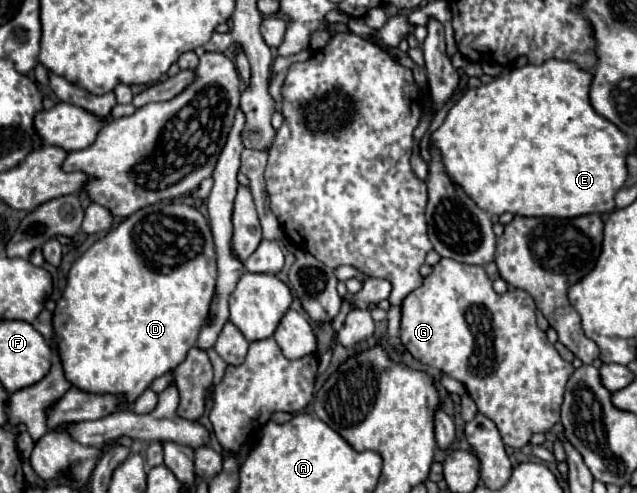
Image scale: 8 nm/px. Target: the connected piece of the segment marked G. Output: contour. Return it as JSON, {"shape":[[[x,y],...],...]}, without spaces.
{"shape":[[[441,259],[441,261],[433,267],[433,273],[431,273],[429,277],[425,277],[423,287],[419,287],[419,289],[415,289],[411,295],[407,295],[407,299],[403,301],[401,309],[403,309],[403,315],[401,315],[401,331],[399,331],[399,335],[401,335],[401,343],[407,347],[407,351],[409,351],[415,359],[419,359],[421,363],[433,365],[433,367],[441,369],[445,375],[449,375],[449,377],[461,381],[461,383],[467,387],[467,391],[469,391],[469,395],[473,397],[473,401],[477,403],[479,413],[483,413],[485,417],[489,417],[489,419],[497,425],[497,429],[499,429],[501,439],[503,439],[505,445],[509,445],[509,447],[513,447],[513,449],[521,449],[523,445],[529,443],[529,439],[531,439],[533,433],[547,433],[547,431],[551,431],[553,425],[559,421],[559,407],[561,407],[561,403],[563,403],[565,383],[567,383],[567,379],[569,379],[569,375],[571,375],[571,371],[573,371],[573,365],[561,359],[561,355],[557,353],[557,349],[547,341],[545,331],[541,331],[541,329],[537,327],[537,323],[535,323],[535,301],[531,299],[531,295],[527,295],[527,293],[521,291],[521,289],[509,289],[507,293],[497,295],[497,293],[493,291],[493,287],[491,287],[491,279],[489,279],[487,273],[483,271],[483,267],[459,263],[459,261],[455,261],[455,259]]]}

